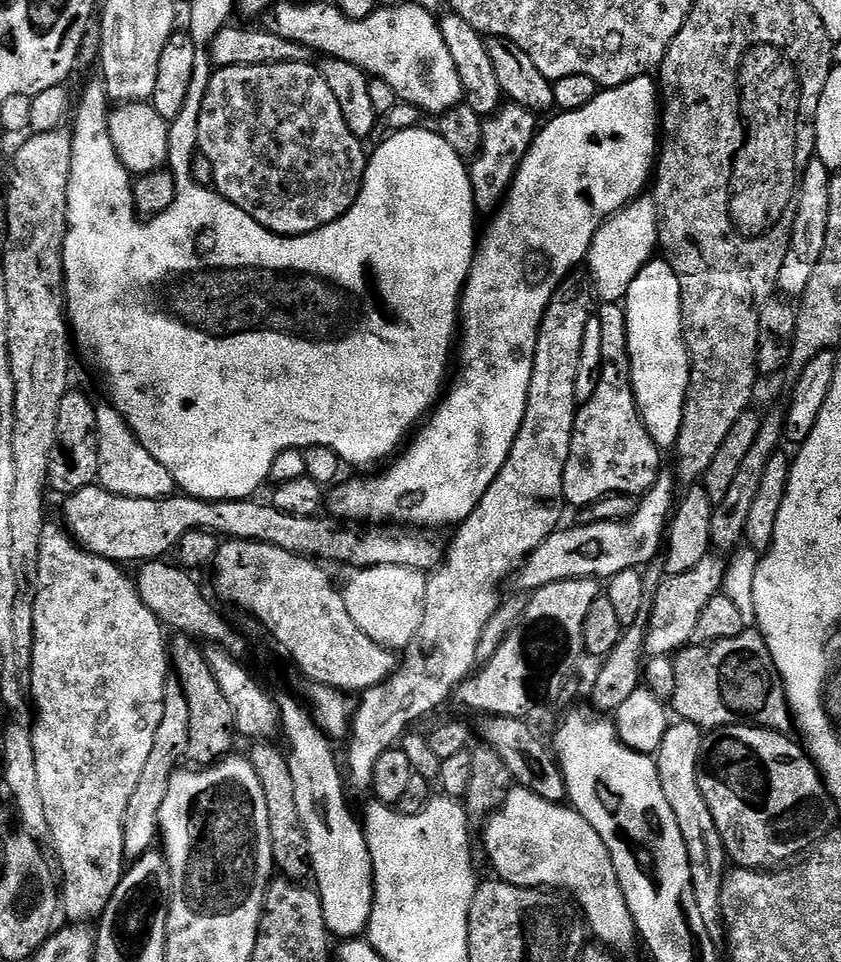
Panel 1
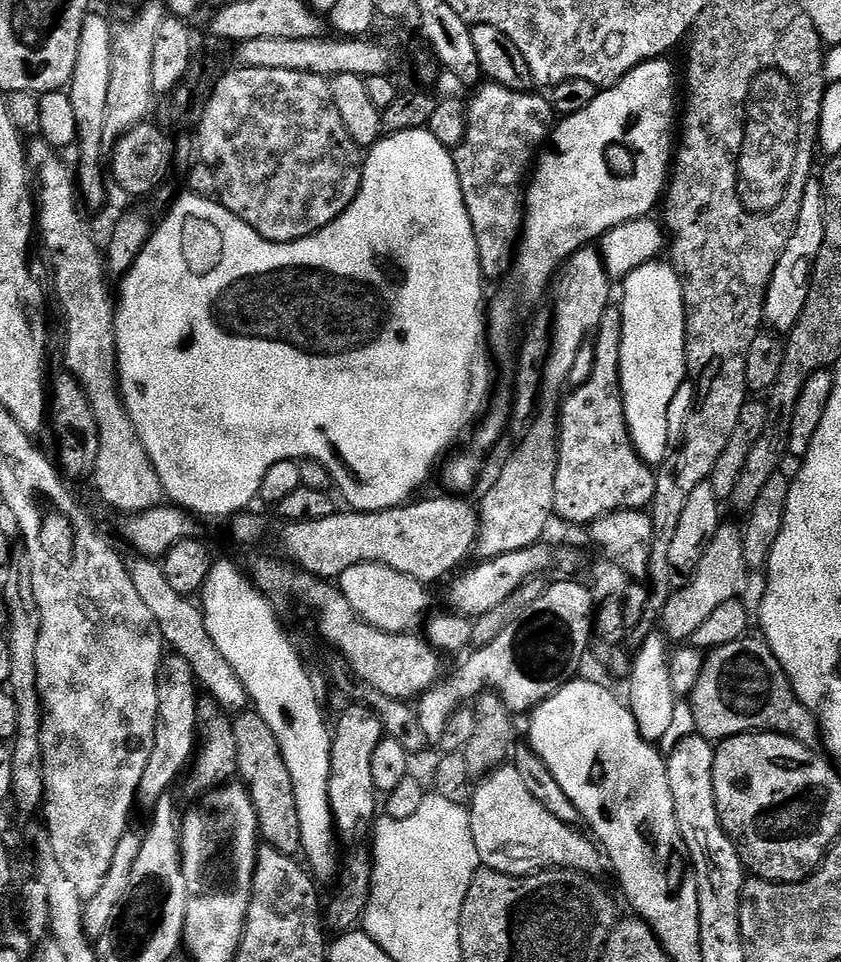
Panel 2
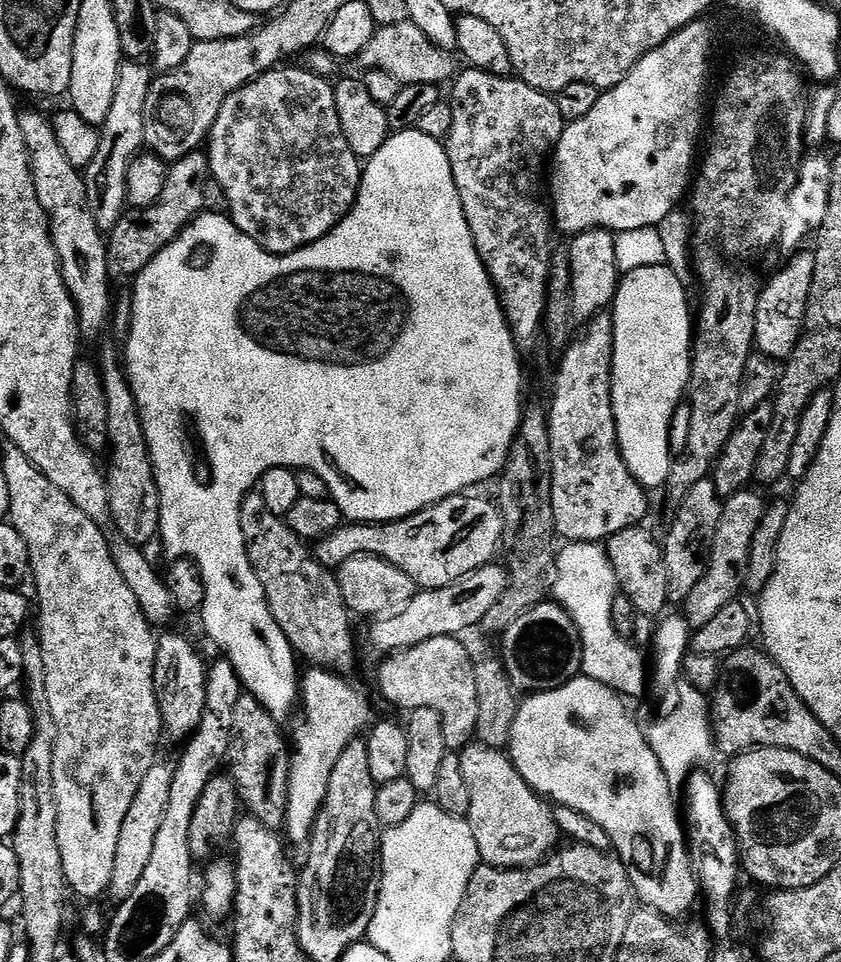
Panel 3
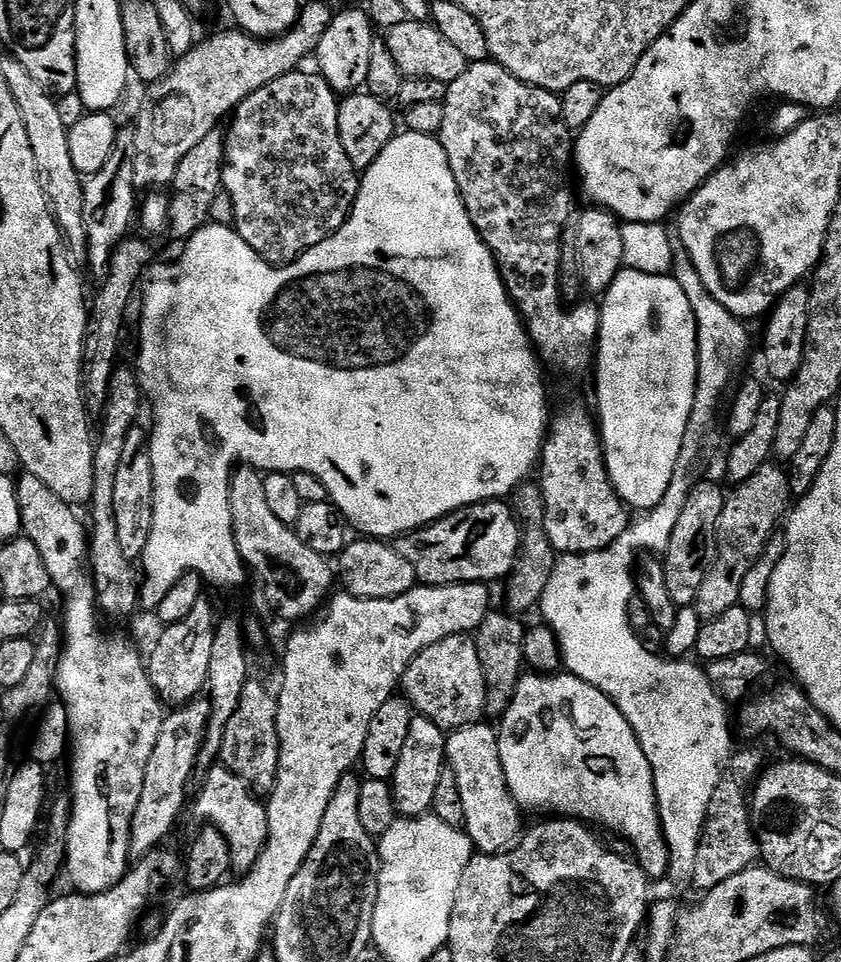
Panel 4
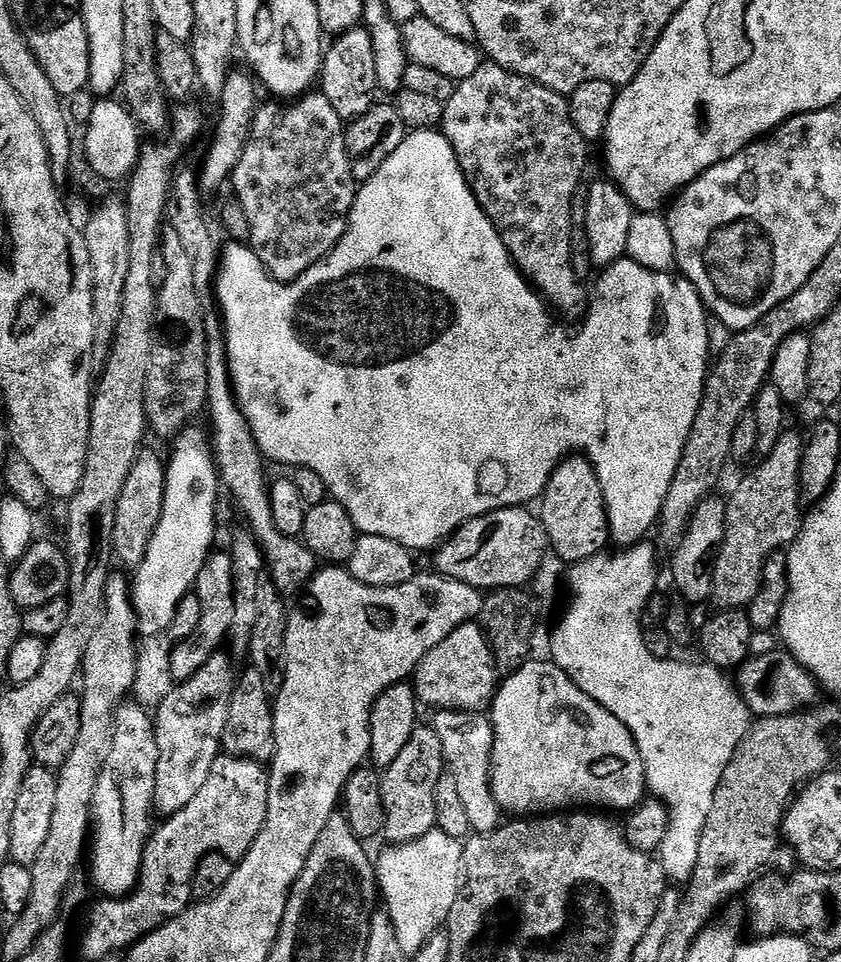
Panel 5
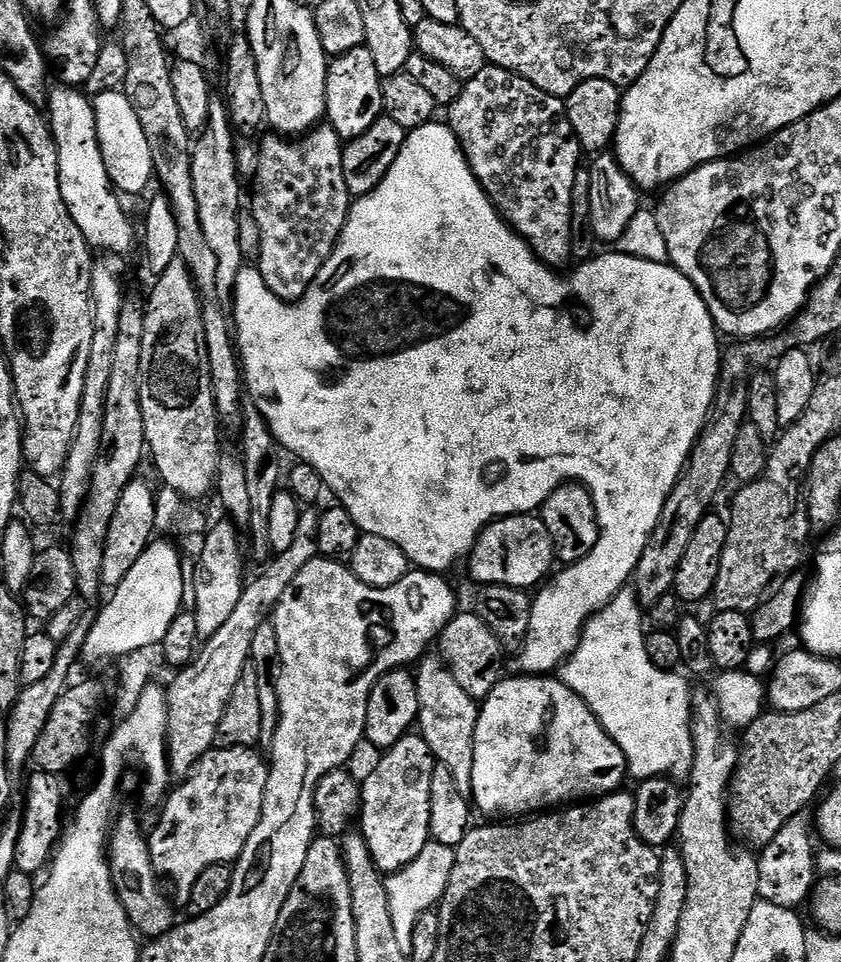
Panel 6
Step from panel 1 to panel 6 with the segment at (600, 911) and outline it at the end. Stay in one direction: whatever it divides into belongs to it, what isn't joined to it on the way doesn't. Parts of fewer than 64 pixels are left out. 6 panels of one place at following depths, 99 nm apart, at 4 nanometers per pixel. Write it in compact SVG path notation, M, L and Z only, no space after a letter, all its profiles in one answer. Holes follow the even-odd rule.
M428 654L419 661L414 672L416 685L418 686L418 734L430 746L430 750L436 756L437 764L444 764L450 774L454 774L454 782L458 790L467 797L472 795L472 771L474 770L474 730L480 713L477 701L472 699L458 682L454 682L454 676L450 674L448 665L436 654Z

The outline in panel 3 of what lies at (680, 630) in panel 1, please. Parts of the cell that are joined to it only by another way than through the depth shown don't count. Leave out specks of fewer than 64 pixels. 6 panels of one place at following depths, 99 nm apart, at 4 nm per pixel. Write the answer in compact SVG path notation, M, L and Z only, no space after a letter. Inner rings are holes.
M745 490L724 500L722 518L718 518L718 530L714 534L712 552L708 555L708 569L702 582L690 590L682 605L682 615L692 630L706 626L706 622L711 622L726 606L737 603L738 597L745 591L744 579L750 562L750 546L766 507L766 500L752 491Z

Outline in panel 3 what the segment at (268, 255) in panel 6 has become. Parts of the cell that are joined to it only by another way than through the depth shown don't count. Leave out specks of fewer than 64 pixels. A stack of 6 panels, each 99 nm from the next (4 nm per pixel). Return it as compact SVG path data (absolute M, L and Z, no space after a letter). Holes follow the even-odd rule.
M277 66L271 72L259 76L257 80L252 80L246 86L234 90L234 94L230 94L226 102L222 102L222 108L218 111L206 141L212 179L218 182L218 186L222 186L222 190L226 190L230 219L238 226L238 230L242 230L242 234L254 238L258 246L262 246L275 256L285 256L297 252L299 248L305 248L307 244L318 242L323 236L330 234L330 230L340 225L354 206L362 175L361 157L356 156L354 150L350 150L350 142L346 142L346 134L342 134L342 122L338 122L338 106L334 106L335 87L325 77L309 72L307 67L288 67L292 66Z

